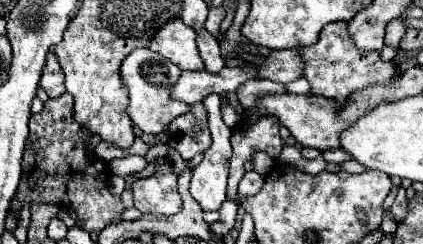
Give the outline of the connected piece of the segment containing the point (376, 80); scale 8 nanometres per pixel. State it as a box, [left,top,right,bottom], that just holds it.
[298,22,400,104]

